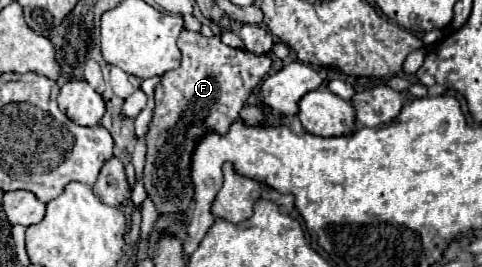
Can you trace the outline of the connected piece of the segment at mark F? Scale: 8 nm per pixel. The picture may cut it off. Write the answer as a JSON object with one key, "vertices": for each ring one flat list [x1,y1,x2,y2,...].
{"vertices":[[184,29,178,37,178,47,182,51,180,67,164,73,160,85,156,87,156,109,154,109,154,119,150,123,150,133,146,137,148,153,146,153,146,167,144,167,144,187,152,197,152,201,156,203,158,213,176,213,176,209,188,209,190,213,194,209,192,183,188,177,188,161,196,145,196,137,200,137,204,129,226,133,228,125,238,119,238,113,244,107,252,89,264,79,264,75,272,67,268,55,256,55,246,49,228,47,220,41,218,35,204,37,202,33]]}

